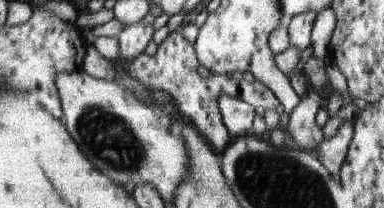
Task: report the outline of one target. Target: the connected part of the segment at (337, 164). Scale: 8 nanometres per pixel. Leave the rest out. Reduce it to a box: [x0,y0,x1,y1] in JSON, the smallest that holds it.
[315,121,354,180]

